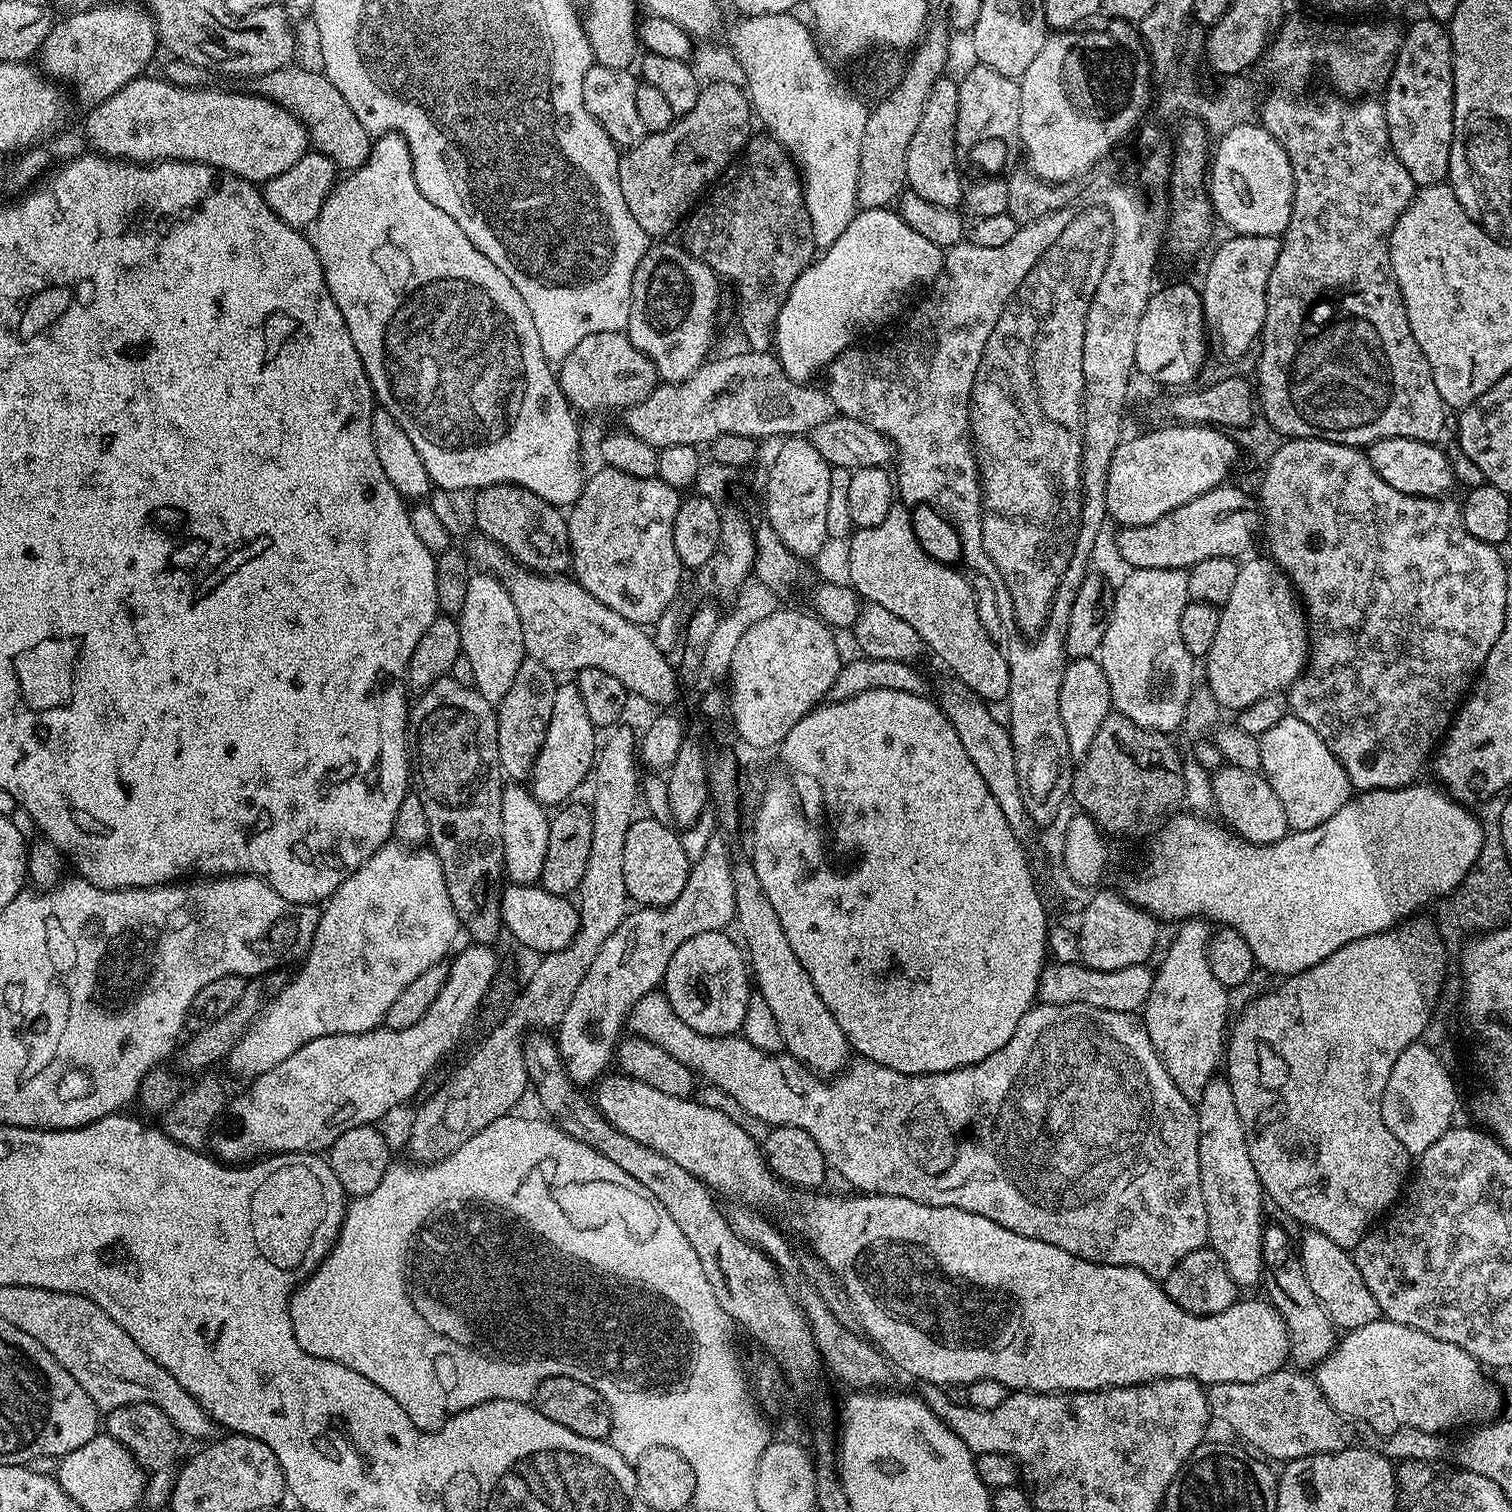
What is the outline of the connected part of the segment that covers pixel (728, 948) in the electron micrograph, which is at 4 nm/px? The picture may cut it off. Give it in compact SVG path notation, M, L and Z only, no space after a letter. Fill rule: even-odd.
M727 931L698 934L690 942L682 942L674 950L670 966L666 966L662 991L674 1014L698 1034L730 1036L744 1026L750 999L750 968L741 945L728 935Z

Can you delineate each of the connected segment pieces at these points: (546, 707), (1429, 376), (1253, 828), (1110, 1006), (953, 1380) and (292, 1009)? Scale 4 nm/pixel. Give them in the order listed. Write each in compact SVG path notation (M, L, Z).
M525 658L518 668L510 690L496 708L498 758L505 777L520 782L531 773L548 729L550 710L554 710L557 683L557 677L534 659Z
M1276 92L1268 96L1258 108L1259 123L1286 150L1286 158L1290 158L1290 170L1296 179L1292 213L1286 226L1278 250L1278 262L1274 262L1274 270L1270 270L1270 282L1266 286L1266 318L1264 330L1258 341L1260 348L1260 365L1256 368L1258 385L1258 408L1263 419L1285 438L1297 440L1329 440L1335 444L1351 444L1367 446L1382 438L1414 438L1427 444L1439 441L1444 432L1444 412L1446 405L1438 394L1438 386L1434 386L1434 374L1418 346L1414 342L1414 330L1410 330L1410 322L1406 318L1406 306L1402 302L1402 294L1398 290L1398 282L1392 273L1390 262L1390 234L1394 230L1394 222L1410 206L1413 196L1418 191L1414 178L1406 171L1406 166L1398 162L1398 154L1390 146L1390 134L1384 117L1384 105L1376 98L1345 98L1339 94L1332 96L1283 96Z
M1225 763L1223 768L1211 773L1211 777L1215 811L1220 811L1219 819L1236 835L1251 844L1273 844L1288 835L1286 810L1282 810L1282 801L1278 794L1274 794L1274 786L1270 786L1260 772L1242 770L1242 766Z
M1045 963L1036 995L1039 1003L1066 1006L1085 1004L1098 1006L1098 1010L1118 1010L1119 1012L1139 1013L1150 998L1153 969L1148 964L1126 966L1126 970L1094 970L1085 964Z
M623 1074L612 1075L605 1075L594 1088L596 1091L594 1103L605 1118L619 1132L626 1134L626 1138L634 1138L634 1142L642 1142L642 1146L650 1146L650 1150L658 1150L658 1154L666 1154L670 1162L678 1162L682 1170L690 1170L694 1178L698 1178L717 1193L725 1192L728 1196L737 1196L735 1199L739 1203L757 1210L776 1208L780 1214L792 1215L797 1226L808 1239L808 1244L812 1247L809 1249L836 1275L840 1285L846 1290L852 1308L857 1311L856 1319L859 1321L863 1335L877 1346L891 1363L893 1360L906 1375L913 1376L914 1379L920 1380L919 1382L941 1386L949 1386L948 1384L967 1386L982 1378L994 1378L994 1382L1002 1382L1008 1389L1017 1392L1098 1392L1102 1388L1125 1388L1131 1384L1144 1384L1147 1380L1161 1380L1163 1376L1188 1376L1192 1380L1199 1380L1205 1386L1222 1382L1258 1382L1258 1378L1266 1378L1289 1363L1288 1327L1283 1314L1267 1299L1241 1299L1221 1313L1196 1316L1176 1305L1167 1296L1167 1290L1164 1289L1161 1281L1134 1266L1110 1266L1083 1260L1058 1246L1050 1246L1050 1242L1014 1234L1014 1230L1006 1230L1006 1226L998 1226L998 1222L990 1222L990 1218L982 1218L982 1214L957 1208L926 1206L922 1202L897 1196L871 1194L816 1196L820 1194L812 1190L793 1190L785 1181L776 1179L764 1158L761 1145L752 1140L750 1134L739 1125L735 1115L728 1116L722 1110L704 1106L696 1098L662 1094L662 1090L654 1090L654 1086L646 1086L646 1082L632 1080Z
M395 842L383 844L362 867L348 875L334 895L328 897L316 933L312 935L312 943L306 948L308 961L257 1016L248 1032L242 1034L226 1057L226 1065L240 1076L255 1078L266 1074L266 1070L274 1070L278 1062L286 1062L294 1050L306 1046L306 1042L314 1038L362 1034L381 1027L386 1010L394 1006L398 994L402 994L414 978L426 974L430 966L441 963L453 951L452 943L456 940L456 932L460 931L450 902L450 890L446 890L446 878L435 852L424 846L411 848Z

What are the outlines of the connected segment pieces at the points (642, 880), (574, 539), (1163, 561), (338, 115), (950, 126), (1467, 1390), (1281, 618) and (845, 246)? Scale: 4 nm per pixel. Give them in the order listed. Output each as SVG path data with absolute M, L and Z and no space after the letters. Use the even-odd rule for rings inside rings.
M655 818L647 819L633 820L630 830L626 830L622 878L626 878L626 890L637 905L665 909L682 894L688 881L690 861L686 850L682 850L679 835L675 831L672 833L673 829L667 823Z
M611 466L603 467L598 469L593 476L591 473L585 479L582 494L570 505L566 512L570 572L577 584L581 584L591 596L598 598L598 602L602 602L602 606L610 606L610 610L614 610L614 614L622 614L622 618L641 626L655 626L662 618L665 610L677 603L675 600L676 591L680 588L680 575L685 575L686 572L684 565L681 564L678 558L678 550L674 550L674 518L678 518L682 492L681 489L674 486L666 486L666 482L662 482L658 478L634 478L617 468Z
M1232 482L1212 488L1196 500L1162 514L1158 522L1146 526L1121 527L1116 532L1118 551L1132 570L1143 570L1148 574L1168 574L1173 570L1187 570L1206 558L1230 556L1240 558L1244 551L1262 532L1262 513L1255 495L1247 496Z
M289 66L282 70L274 70L265 76L254 76L247 81L247 91L272 100L282 106L290 114L294 114L302 122L308 132L311 147L333 161L340 170L360 170L368 163L368 156L374 151L373 137L354 118L354 110L338 89L334 82L324 76L323 71L311 72L308 68Z
M941 78L934 82L926 106L922 106L922 119L914 138L910 138L910 150L906 150L906 184L918 198L934 202L938 206L959 209L964 199L965 181L960 181L960 172L956 169L956 119L958 118L959 83L954 79Z
M1381 1318L1370 1322L1366 1326L1358 1326L1345 1331L1339 1337L1336 1349L1321 1364L1316 1365L1314 1379L1316 1385L1322 1390L1324 1397L1330 1402L1330 1406L1334 1406L1344 1416L1370 1422L1370 1426L1374 1426L1374 1430L1389 1432L1390 1430L1398 1430L1398 1426L1401 1424L1402 1426L1414 1426L1418 1430L1426 1430L1433 1434L1440 1434L1445 1431L1443 1428L1448 1428L1451 1424L1458 1423L1459 1420L1468 1420L1471 1416L1488 1416L1484 1418L1492 1418L1497 1415L1495 1412L1500 1408L1500 1392L1484 1377L1483 1371L1485 1372L1485 1369L1480 1361L1475 1360L1470 1354L1466 1354L1466 1350L1462 1350L1462 1346L1454 1346L1454 1342L1442 1342L1435 1334L1422 1334L1422 1330L1414 1330L1410 1326L1402 1326L1393 1320Z
M1271 558L1263 559L1245 559L1240 564L1238 582L1234 582L1230 598L1226 598L1226 602L1220 608L1218 634L1214 637L1214 646L1210 646L1206 657L1208 663L1206 687L1212 691L1214 698L1224 710L1249 708L1262 698L1291 689L1293 682L1299 678L1308 662L1310 651L1308 626L1301 601L1286 573Z
M891 207L865 208L852 217L838 242L823 249L790 290L776 323L774 352L791 380L811 381L816 371L839 358L859 328L888 320L919 284L931 285L944 267L945 253L930 238L910 230Z

